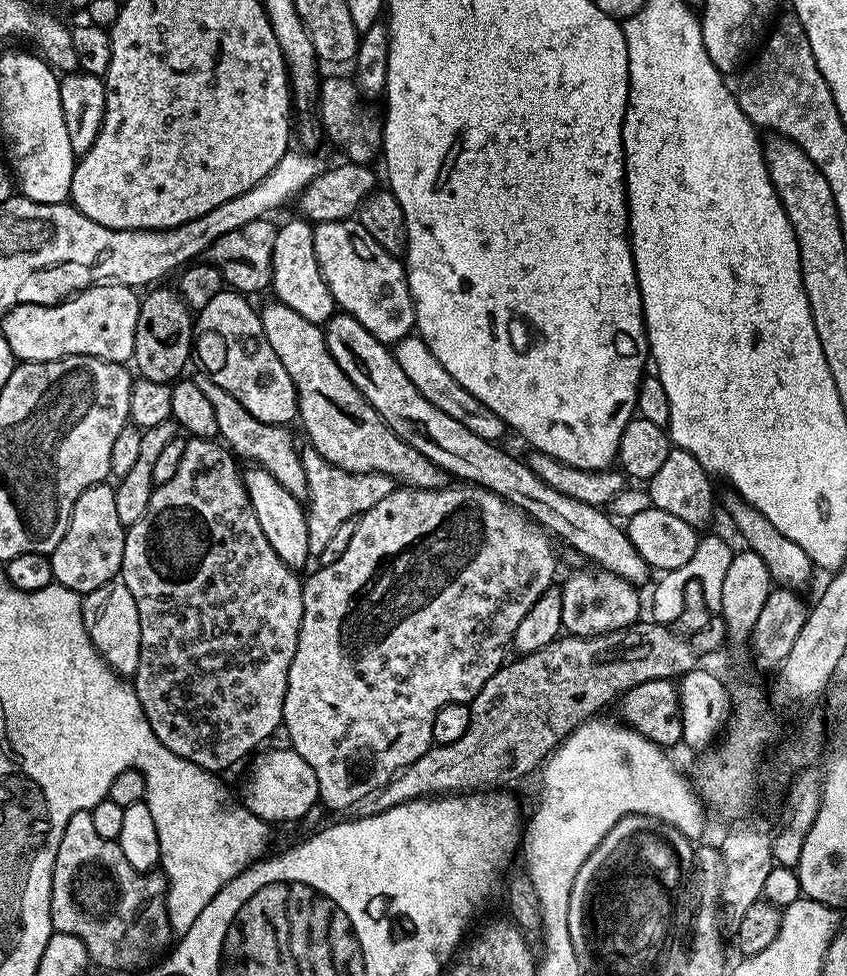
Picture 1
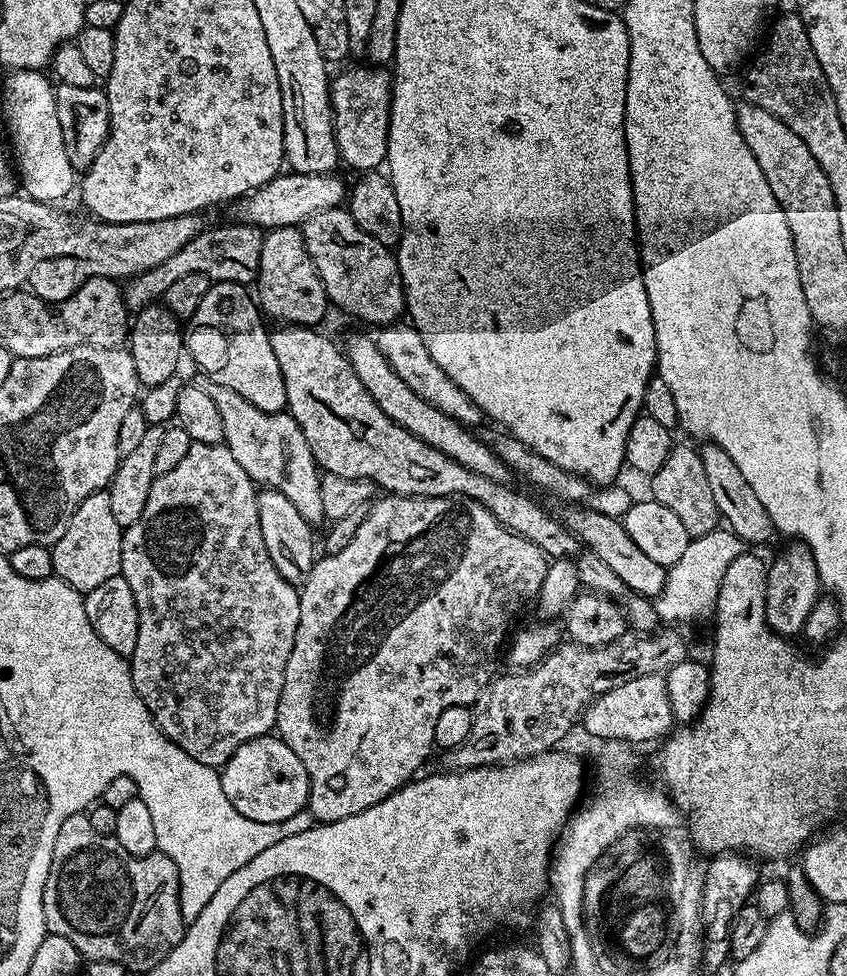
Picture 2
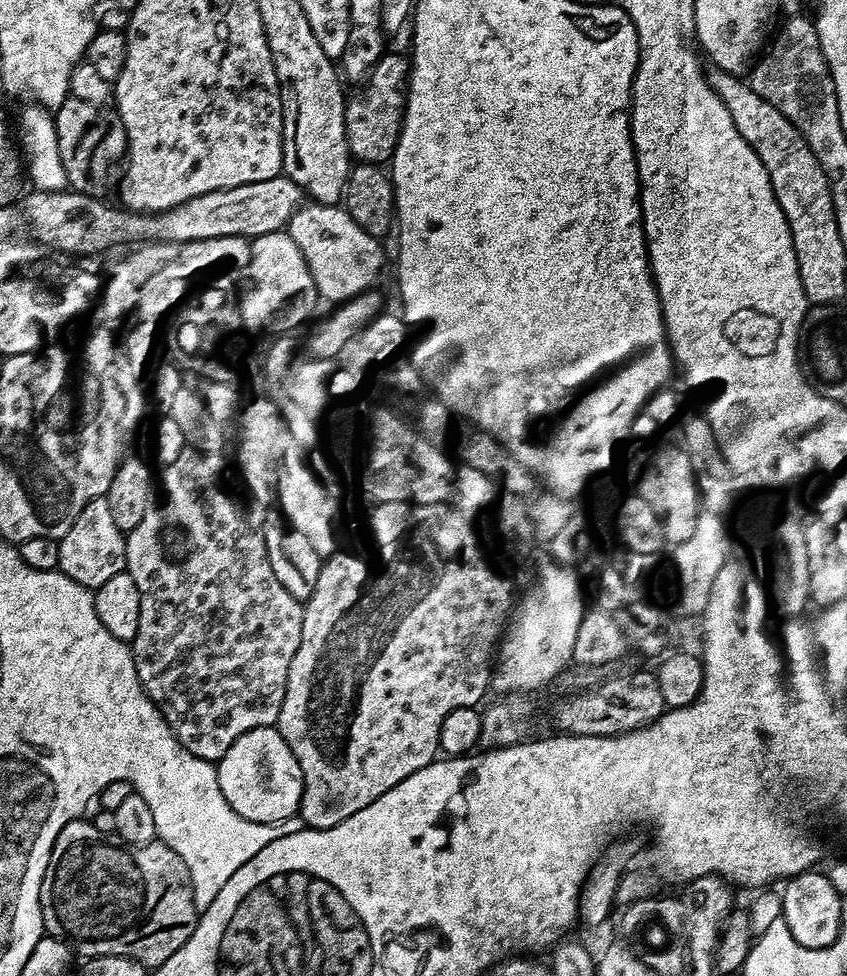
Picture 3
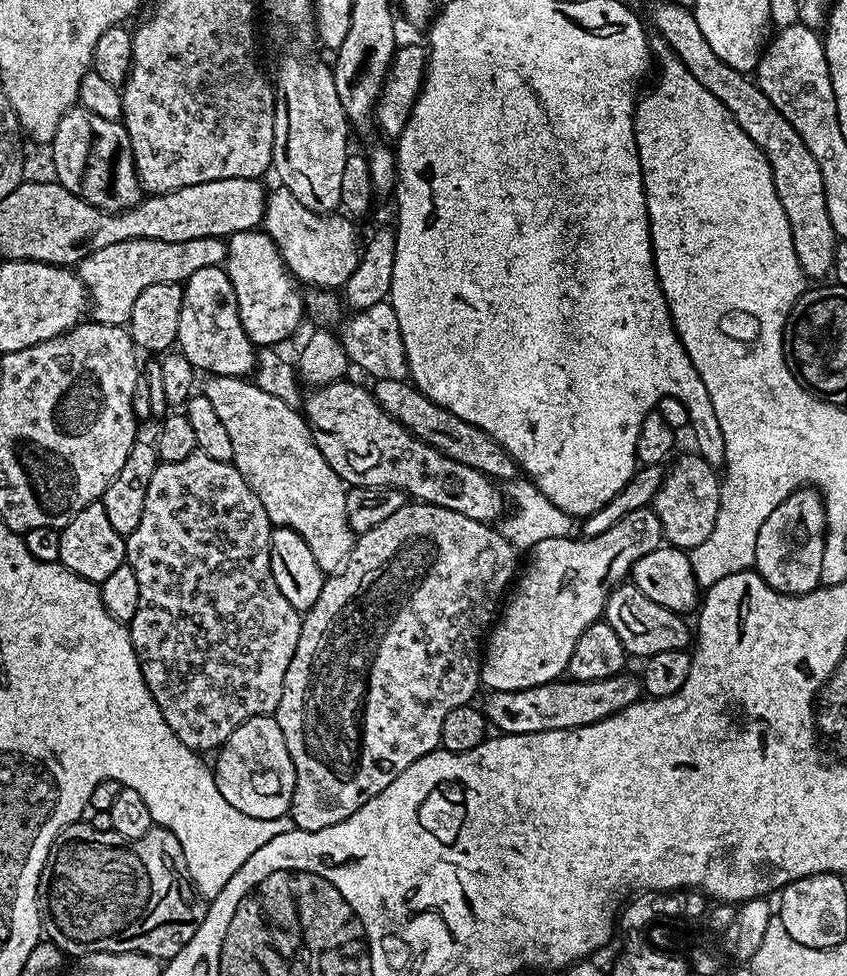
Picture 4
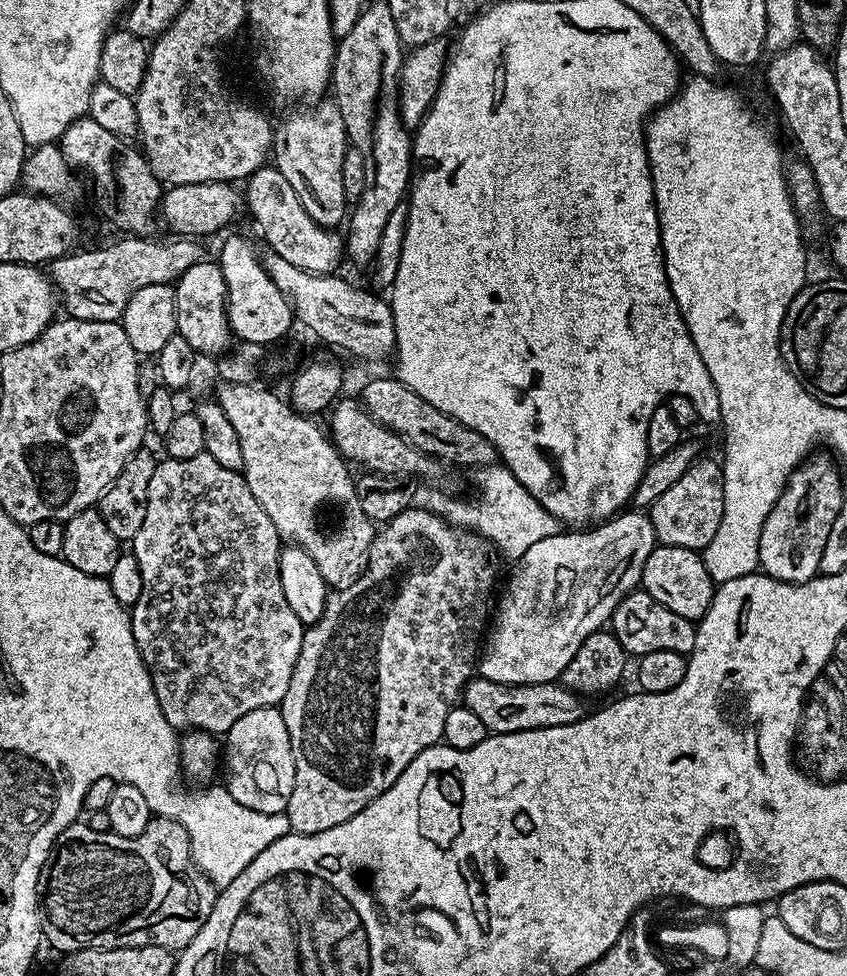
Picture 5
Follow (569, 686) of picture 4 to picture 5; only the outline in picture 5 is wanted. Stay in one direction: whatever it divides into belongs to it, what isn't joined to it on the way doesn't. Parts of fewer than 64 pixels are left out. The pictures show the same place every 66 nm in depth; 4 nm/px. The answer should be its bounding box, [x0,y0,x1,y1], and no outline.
[462,675,586,733]

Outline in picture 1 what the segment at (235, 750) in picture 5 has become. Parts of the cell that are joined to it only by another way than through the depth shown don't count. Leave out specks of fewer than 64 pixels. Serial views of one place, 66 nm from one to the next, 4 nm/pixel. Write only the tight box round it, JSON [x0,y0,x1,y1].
[242,747,320,825]

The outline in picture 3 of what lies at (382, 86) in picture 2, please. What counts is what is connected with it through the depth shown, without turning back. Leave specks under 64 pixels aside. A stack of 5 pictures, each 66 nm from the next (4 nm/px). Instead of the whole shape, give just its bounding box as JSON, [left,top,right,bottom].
[344,51,410,165]

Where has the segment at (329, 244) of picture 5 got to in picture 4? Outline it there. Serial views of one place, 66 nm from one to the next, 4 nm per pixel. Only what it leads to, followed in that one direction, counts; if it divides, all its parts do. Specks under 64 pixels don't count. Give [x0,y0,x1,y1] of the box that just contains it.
[263,186,361,290]

